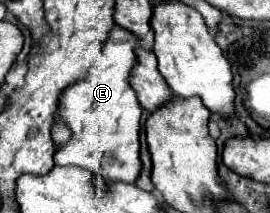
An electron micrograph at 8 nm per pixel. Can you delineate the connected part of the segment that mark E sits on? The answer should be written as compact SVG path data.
M115 25L103 43L101 55L89 67L87 75L61 93L59 113L55 119L63 119L71 127L73 139L53 155L55 165L85 167L97 175L99 187L103 187L107 181L133 183L141 171L139 119L143 109L133 87L129 87L131 71L139 63L139 47L143 47L143 43L137 35Z

